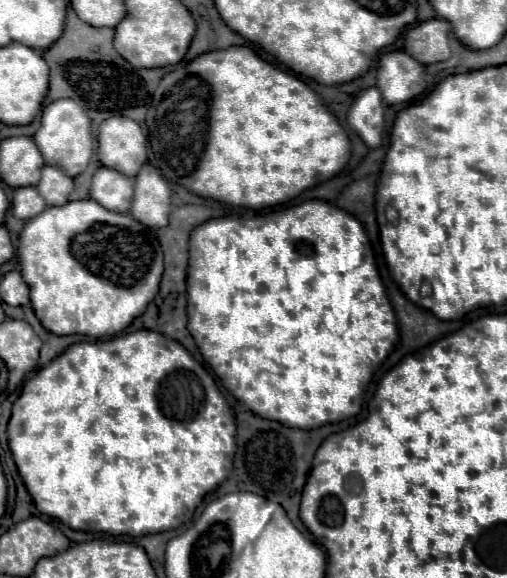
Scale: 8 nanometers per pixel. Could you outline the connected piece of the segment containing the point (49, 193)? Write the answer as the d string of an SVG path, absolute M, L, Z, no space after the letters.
M46 164L42 170L40 186L36 186L36 188L40 190L40 194L48 206L64 206L74 188L74 182L60 168Z

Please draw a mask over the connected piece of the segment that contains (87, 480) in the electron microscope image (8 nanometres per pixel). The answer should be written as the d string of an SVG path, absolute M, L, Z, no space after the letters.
M136 330L132 334L120 334L110 340L80 342L70 346L64 354L54 358L48 366L40 368L32 378L26 380L20 398L12 406L12 418L8 422L8 444L14 462L36 508L42 514L56 518L74 530L90 532L92 528L96 532L106 532L112 536L134 536L134 538L178 528L186 522L186 516L194 514L202 498L214 488L218 488L218 484L224 482L232 472L232 460L236 452L234 436L236 436L234 414L226 404L226 400L222 398L214 378L204 370L202 364L198 364L190 356L190 352L180 342L152 330Z

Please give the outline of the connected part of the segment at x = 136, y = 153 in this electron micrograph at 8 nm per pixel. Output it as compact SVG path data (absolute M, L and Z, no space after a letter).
M112 116L100 124L98 160L102 166L134 178L146 158L146 136L134 120L126 116Z

